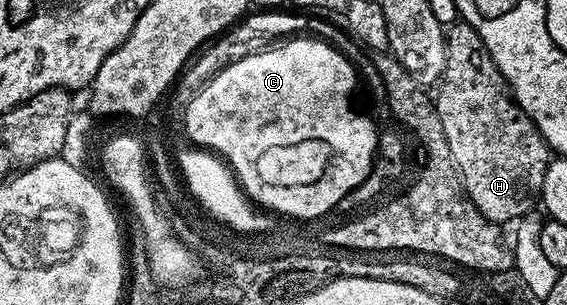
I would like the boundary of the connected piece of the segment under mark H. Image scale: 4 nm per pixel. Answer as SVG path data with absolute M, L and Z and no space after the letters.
M457 20L446 30L446 64L440 73L440 80L434 91L434 103L441 117L446 143L450 146L450 156L455 162L459 179L463 182L467 198L494 223L515 223L523 219L532 205L537 205L541 197L546 168L550 161L550 151L546 140L538 132L534 120L512 97L498 64L490 56L486 44L478 32L463 20Z

